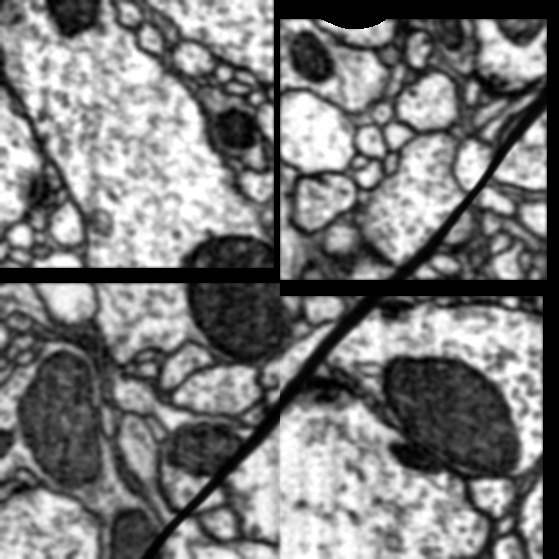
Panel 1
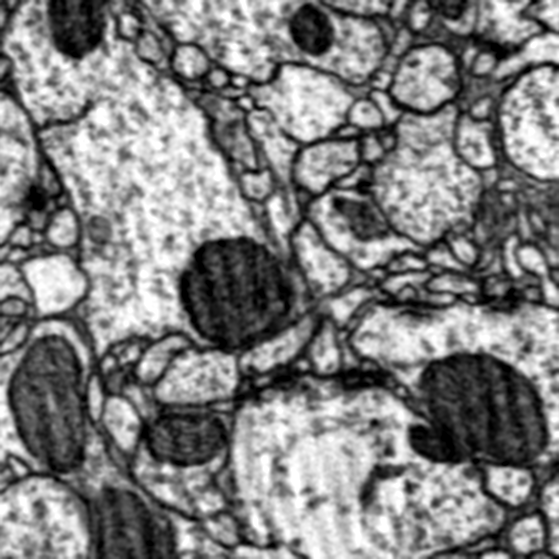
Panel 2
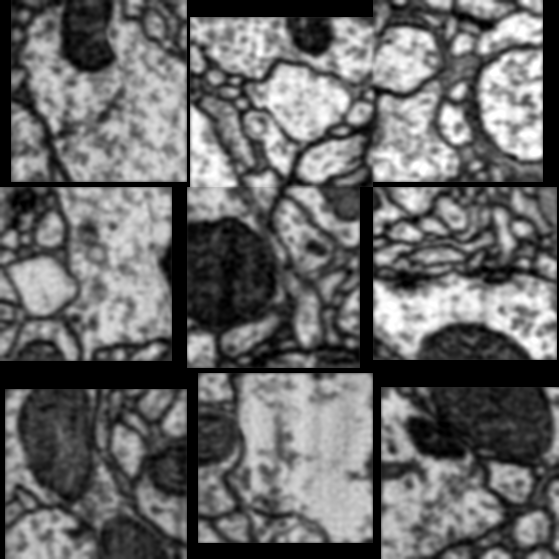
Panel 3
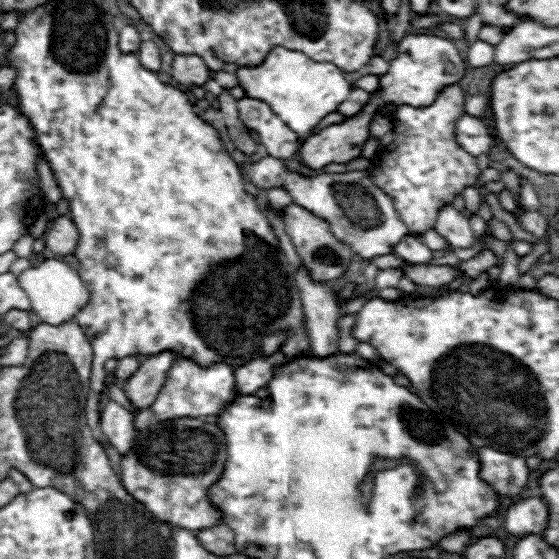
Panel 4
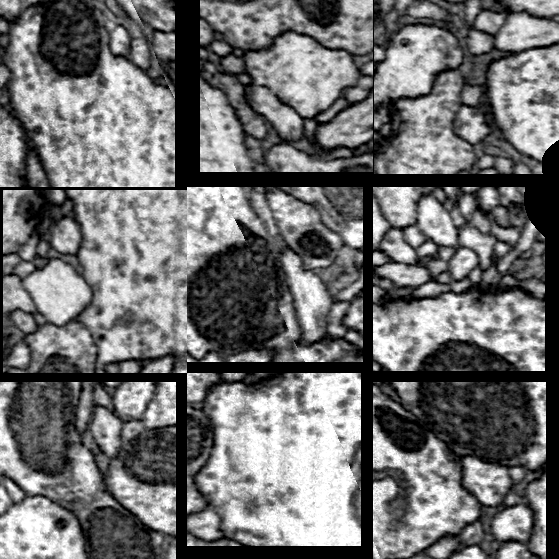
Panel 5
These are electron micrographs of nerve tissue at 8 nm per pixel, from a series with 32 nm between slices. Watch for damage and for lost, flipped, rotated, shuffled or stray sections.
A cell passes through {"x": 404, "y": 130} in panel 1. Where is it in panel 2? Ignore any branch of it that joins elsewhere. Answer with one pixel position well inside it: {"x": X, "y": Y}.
{"x": 390, "y": 111}

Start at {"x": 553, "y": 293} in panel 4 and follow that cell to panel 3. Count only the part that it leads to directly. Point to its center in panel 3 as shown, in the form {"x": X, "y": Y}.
{"x": 550, "y": 268}

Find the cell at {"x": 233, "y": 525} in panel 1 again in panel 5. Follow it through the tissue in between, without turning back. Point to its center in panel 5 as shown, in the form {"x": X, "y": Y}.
{"x": 205, "y": 525}

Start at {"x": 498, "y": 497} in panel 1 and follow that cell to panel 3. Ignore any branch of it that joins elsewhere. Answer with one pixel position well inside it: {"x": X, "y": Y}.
{"x": 515, "y": 484}

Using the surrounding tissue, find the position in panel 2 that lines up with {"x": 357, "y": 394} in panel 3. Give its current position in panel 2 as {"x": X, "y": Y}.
{"x": 350, "y": 427}

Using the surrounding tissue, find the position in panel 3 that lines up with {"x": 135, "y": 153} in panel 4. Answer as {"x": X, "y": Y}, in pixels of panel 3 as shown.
{"x": 147, "y": 152}

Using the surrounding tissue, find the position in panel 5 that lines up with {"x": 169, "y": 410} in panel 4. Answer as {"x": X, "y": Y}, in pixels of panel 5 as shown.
{"x": 161, "y": 417}

